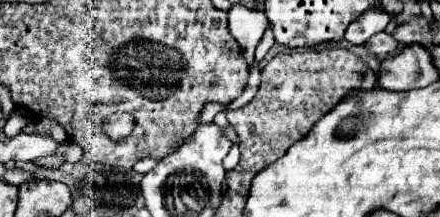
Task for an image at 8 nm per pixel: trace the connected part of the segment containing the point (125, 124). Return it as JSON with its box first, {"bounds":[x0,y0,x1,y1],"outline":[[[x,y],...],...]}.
{"bounds":[102,112,134,142],"outline":[[[116,112],[112,116],[106,116],[102,130],[110,140],[120,142],[126,136],[130,136],[130,132],[134,130],[134,116],[126,114],[126,112]]]}

